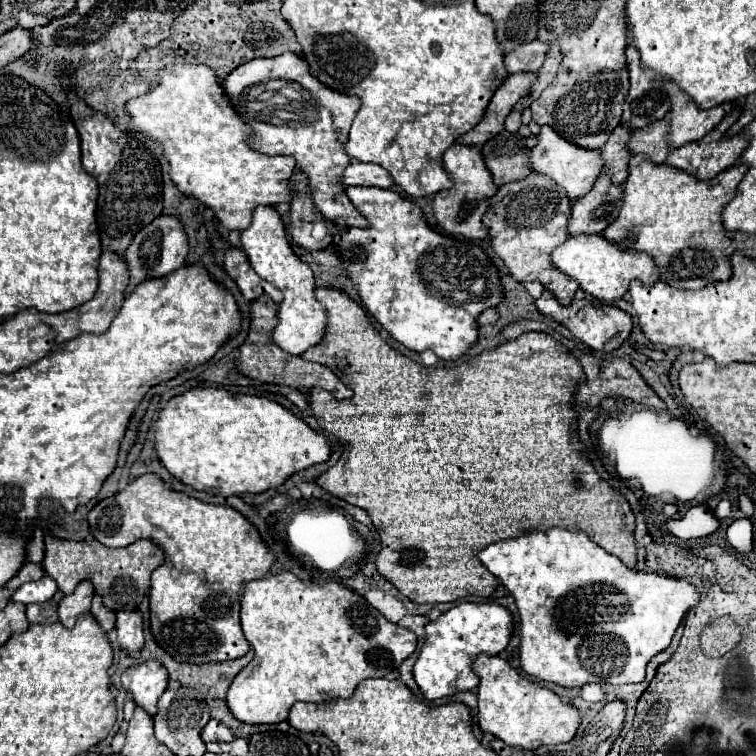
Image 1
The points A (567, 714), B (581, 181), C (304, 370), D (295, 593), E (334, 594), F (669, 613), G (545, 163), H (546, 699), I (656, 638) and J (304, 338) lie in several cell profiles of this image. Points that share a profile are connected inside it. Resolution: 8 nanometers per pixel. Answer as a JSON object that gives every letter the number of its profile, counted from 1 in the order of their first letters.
{"A":1,"B":2,"C":3,"D":4,"E":4,"F":5,"G":2,"H":1,"I":5,"J":6}

